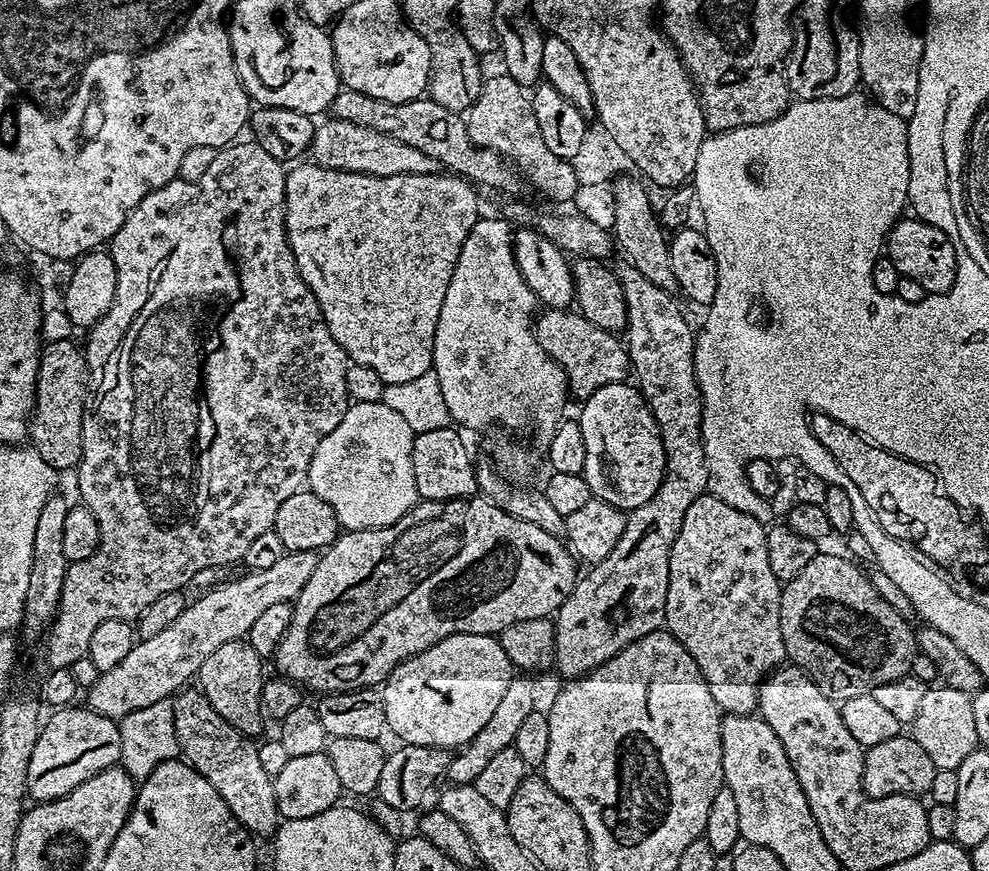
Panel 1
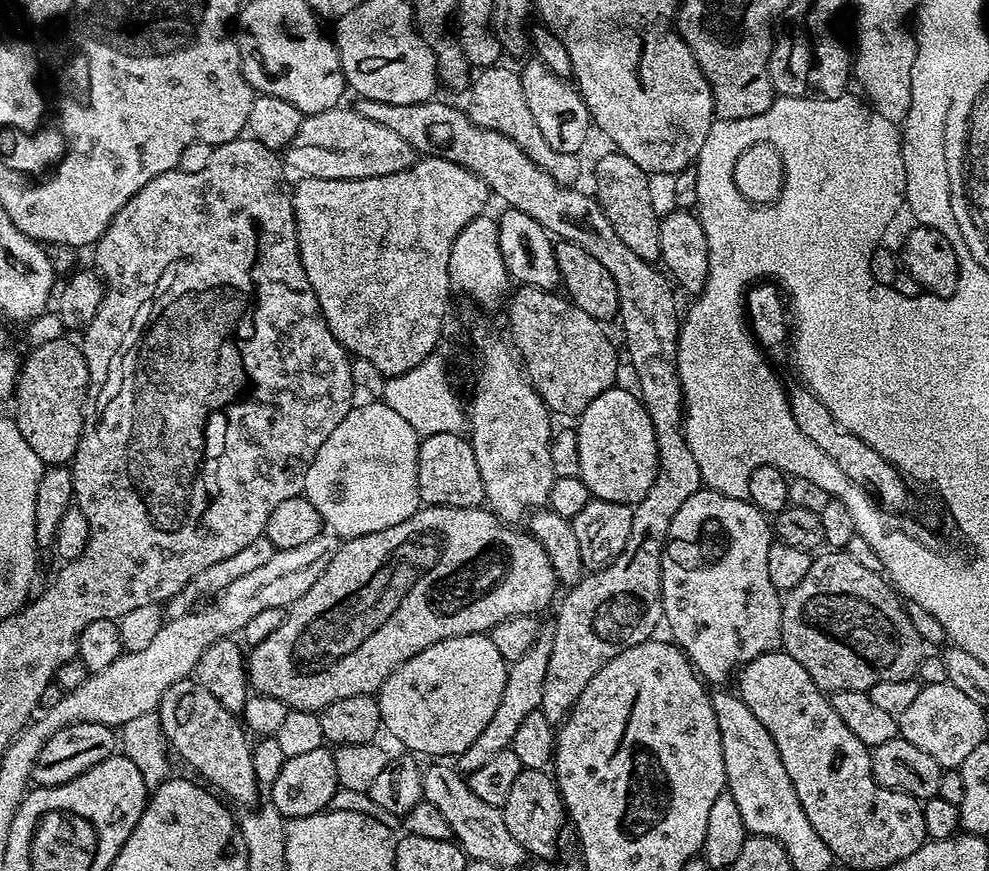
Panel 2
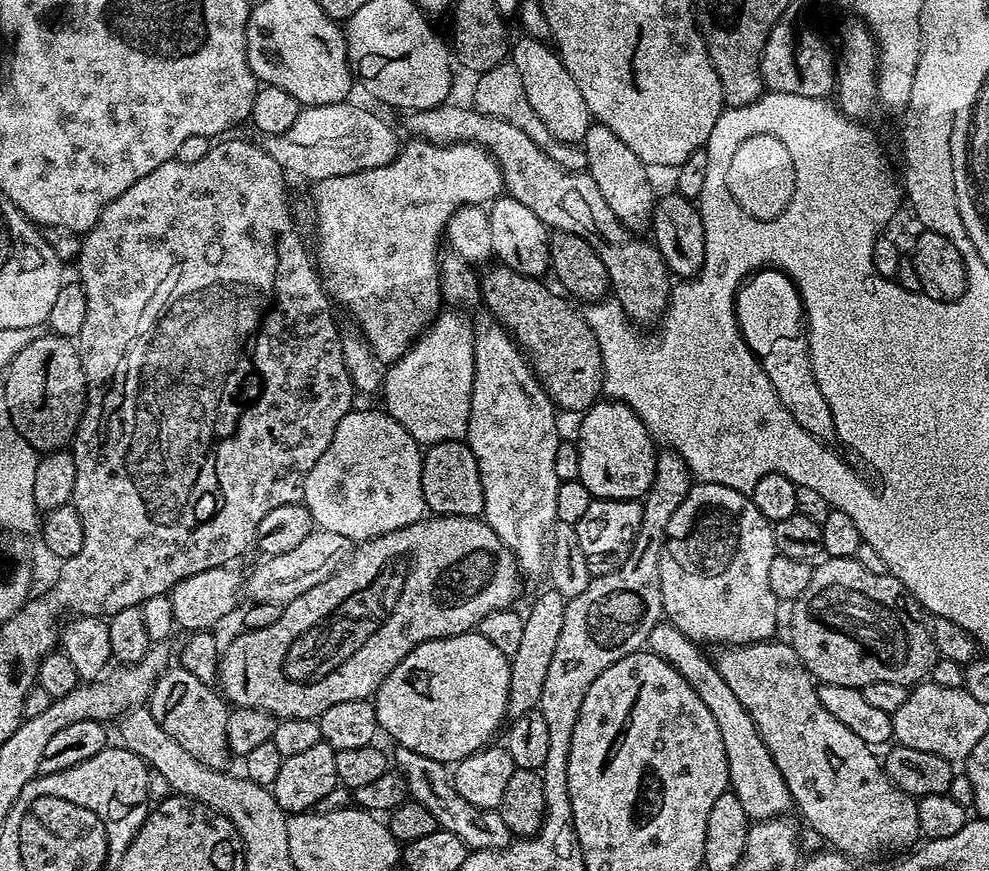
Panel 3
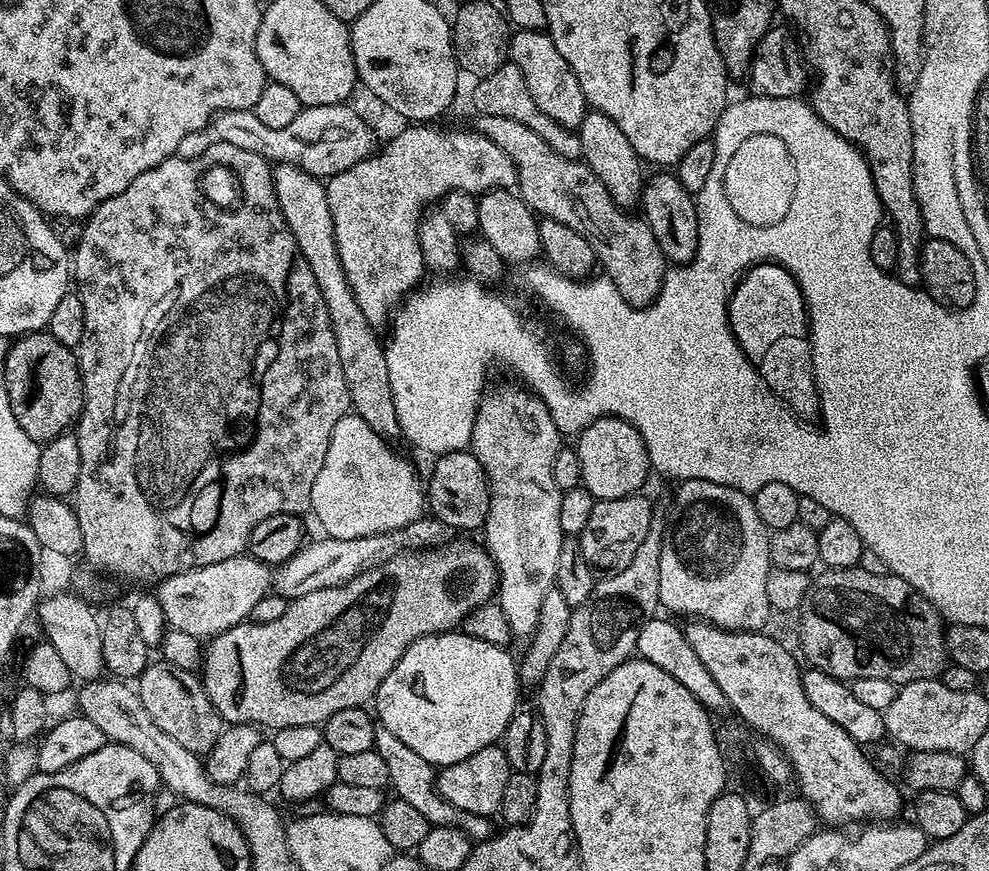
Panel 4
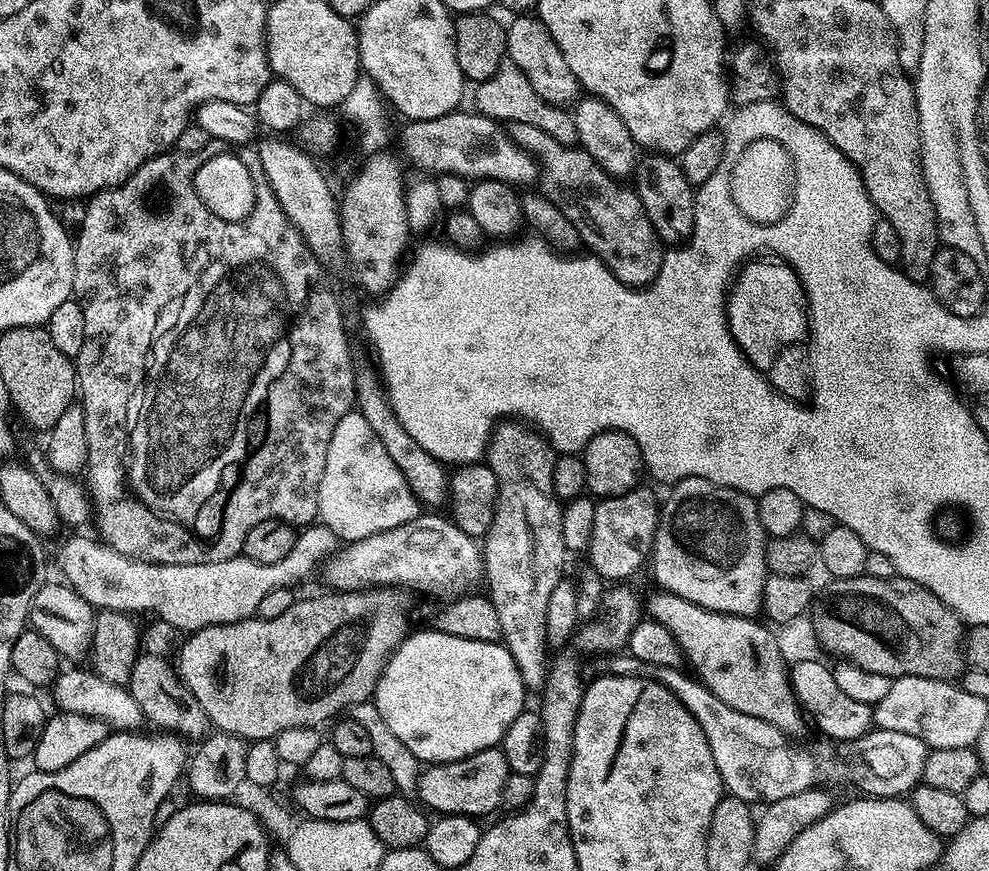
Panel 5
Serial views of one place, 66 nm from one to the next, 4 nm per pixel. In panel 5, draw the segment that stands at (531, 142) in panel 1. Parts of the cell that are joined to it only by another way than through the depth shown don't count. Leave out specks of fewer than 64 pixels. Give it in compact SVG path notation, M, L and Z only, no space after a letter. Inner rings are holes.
M505 62L490 78L479 81L476 88L475 111L481 116L488 116L497 122L530 122L538 126L538 130L546 130L554 142L562 142L564 148L575 148L580 143L578 126L574 122L572 112L567 107L543 101L537 91L530 86L526 74L520 72L519 66Z

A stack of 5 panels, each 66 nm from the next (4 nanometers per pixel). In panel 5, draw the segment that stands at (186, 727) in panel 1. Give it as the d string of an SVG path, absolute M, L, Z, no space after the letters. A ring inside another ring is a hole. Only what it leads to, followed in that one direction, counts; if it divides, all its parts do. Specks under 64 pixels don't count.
M142 654L136 660L134 670L127 687L131 696L143 710L145 721L160 727L161 731L177 735L183 739L201 741L210 730L210 721L201 703L198 702L193 692L184 685L179 673L168 664L165 657Z

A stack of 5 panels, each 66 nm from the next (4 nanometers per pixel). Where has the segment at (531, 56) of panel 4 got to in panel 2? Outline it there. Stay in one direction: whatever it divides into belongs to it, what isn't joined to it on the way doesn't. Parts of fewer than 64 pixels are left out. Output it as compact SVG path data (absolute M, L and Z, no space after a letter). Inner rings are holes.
M530 58L524 63L524 68L521 67L519 71L523 94L527 98L527 106L530 107L530 114L533 114L542 138L559 153L577 155L592 124L584 99L565 77L554 74L540 60Z

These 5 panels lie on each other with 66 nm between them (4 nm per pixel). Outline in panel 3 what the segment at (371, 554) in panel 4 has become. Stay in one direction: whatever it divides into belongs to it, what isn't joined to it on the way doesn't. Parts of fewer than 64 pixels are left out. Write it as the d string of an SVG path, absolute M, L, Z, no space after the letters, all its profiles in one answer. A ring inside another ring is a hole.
M314 530L299 544L294 546L287 554L278 554L261 559L261 564L252 572L252 577L246 580L246 596L248 600L261 604L262 602L274 602L278 605L286 605L298 594L306 594L310 586L318 586L330 574L334 574L347 562L348 557L354 551L354 543L350 538L340 534L331 533L330 530Z

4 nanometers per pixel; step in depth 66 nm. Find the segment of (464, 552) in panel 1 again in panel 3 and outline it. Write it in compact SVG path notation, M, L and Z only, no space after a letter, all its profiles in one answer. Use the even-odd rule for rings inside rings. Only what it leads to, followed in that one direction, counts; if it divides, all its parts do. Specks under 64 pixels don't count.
M429 515L427 518L414 521L402 529L392 533L384 533L355 545L354 551L346 563L338 568L330 578L318 582L318 586L310 586L306 594L298 594L290 603L280 609L278 622L270 622L265 628L249 628L241 631L241 636L236 636L221 651L218 665L218 688L229 705L236 708L253 708L256 711L268 712L269 715L285 720L286 718L310 718L315 720L323 712L330 710L337 702L354 702L375 697L382 686L382 682L410 654L418 645L427 640L441 640L447 636L457 636L463 632L473 631L491 612L502 612L513 607L516 595L520 592L522 573L516 563L516 556L503 544L498 536L483 518L475 516L437 516Z

